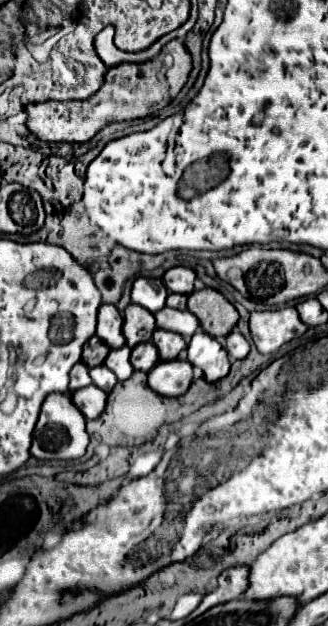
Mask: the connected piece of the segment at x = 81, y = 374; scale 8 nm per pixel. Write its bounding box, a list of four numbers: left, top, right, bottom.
[69,362,91,392]

